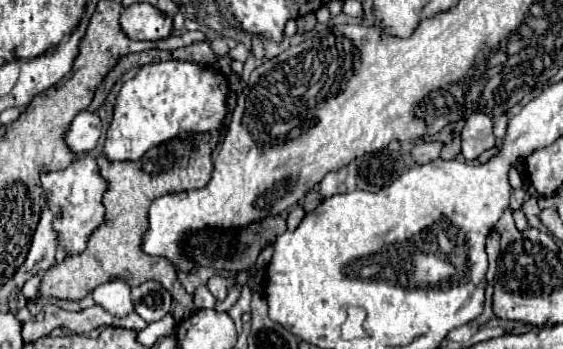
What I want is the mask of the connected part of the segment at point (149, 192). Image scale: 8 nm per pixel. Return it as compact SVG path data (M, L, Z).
M215 132L215 134L197 134L191 140L165 142L163 146L151 148L137 162L109 162L107 158L101 156L97 160L97 166L103 180L107 182L107 188L103 192L103 206L107 210L105 222L93 230L93 234L87 240L87 248L81 254L71 254L63 262L55 264L55 268L45 272L37 296L29 302L35 304L41 298L61 298L79 302L87 294L91 294L97 286L114 278L120 278L131 286L139 286L145 280L155 280L171 294L180 288L179 298L175 298L177 294L173 294L173 299L180 304L175 308L173 317L177 322L187 320L195 312L195 306L191 296L178 282L178 273L165 258L151 258L143 254L139 250L139 240L147 230L147 206L155 198L175 194L181 190L197 190L211 180L213 154L219 140L221 140L219 132Z

